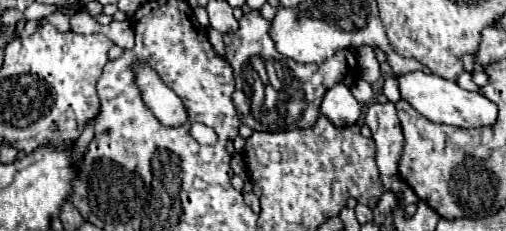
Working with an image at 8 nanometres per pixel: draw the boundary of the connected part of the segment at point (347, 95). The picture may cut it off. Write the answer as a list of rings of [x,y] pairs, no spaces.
[[[339,83],[339,85],[331,87],[327,91],[327,95],[323,97],[321,113],[327,119],[331,119],[331,123],[335,123],[335,127],[345,127],[345,125],[353,125],[359,119],[361,105],[351,95],[349,87]]]

